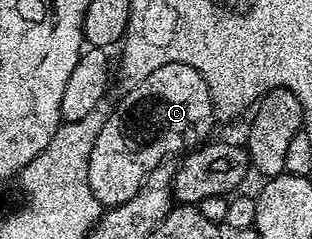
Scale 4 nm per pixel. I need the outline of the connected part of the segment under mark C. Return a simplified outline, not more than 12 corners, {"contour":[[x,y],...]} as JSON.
{"contour":[[160,66],[104,122],[88,186],[107,209],[199,147],[214,100],[192,66]]}

